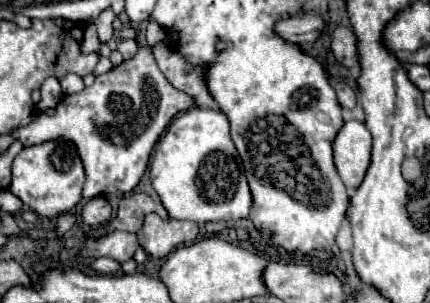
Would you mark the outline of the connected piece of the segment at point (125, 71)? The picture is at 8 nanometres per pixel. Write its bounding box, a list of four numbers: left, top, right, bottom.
[17,45,193,201]

